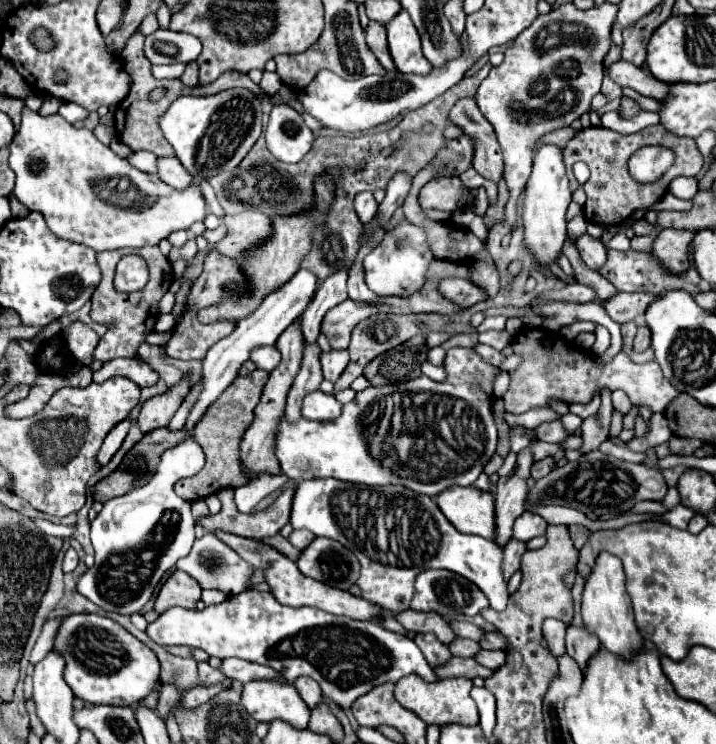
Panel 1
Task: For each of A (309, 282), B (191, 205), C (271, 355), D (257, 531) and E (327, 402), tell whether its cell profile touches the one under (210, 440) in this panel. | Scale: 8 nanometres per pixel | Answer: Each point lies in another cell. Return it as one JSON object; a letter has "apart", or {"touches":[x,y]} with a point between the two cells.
{"A":{"touches":[212,403]},"B":"apart","C":{"touches":[263,370]},"D":{"touches":[224,487]},"E":"apart"}

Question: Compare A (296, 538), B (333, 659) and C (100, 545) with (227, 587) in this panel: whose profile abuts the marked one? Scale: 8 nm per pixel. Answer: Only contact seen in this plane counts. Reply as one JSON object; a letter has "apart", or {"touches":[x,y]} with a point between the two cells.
{"A":"apart","B":{"touches":[240,593]},"C":{"touches":[187,554]}}

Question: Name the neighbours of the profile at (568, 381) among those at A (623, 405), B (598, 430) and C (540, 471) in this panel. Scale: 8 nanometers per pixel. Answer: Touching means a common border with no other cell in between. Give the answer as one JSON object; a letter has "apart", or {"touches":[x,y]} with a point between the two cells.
{"A":{"touches":[625,393]},"B":{"touches":[606,389]},"C":"apart"}

